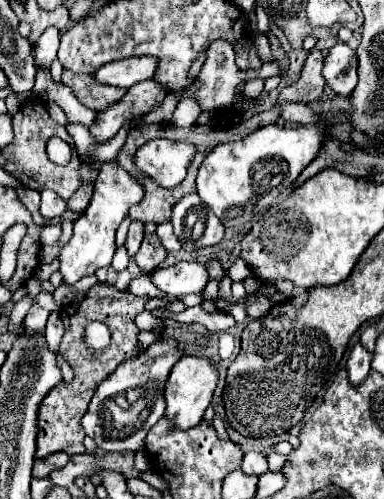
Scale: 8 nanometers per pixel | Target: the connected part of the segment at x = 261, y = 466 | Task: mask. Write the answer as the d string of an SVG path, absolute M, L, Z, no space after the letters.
M247 452L245 458L243 458L243 464L241 464L243 472L245 474L265 474L269 470L269 464L267 464L267 458L263 454L257 454L257 452Z

